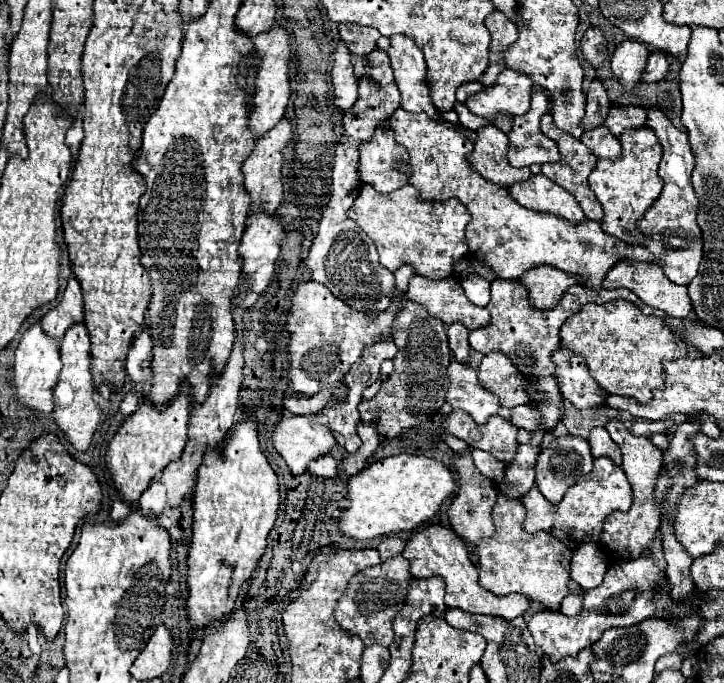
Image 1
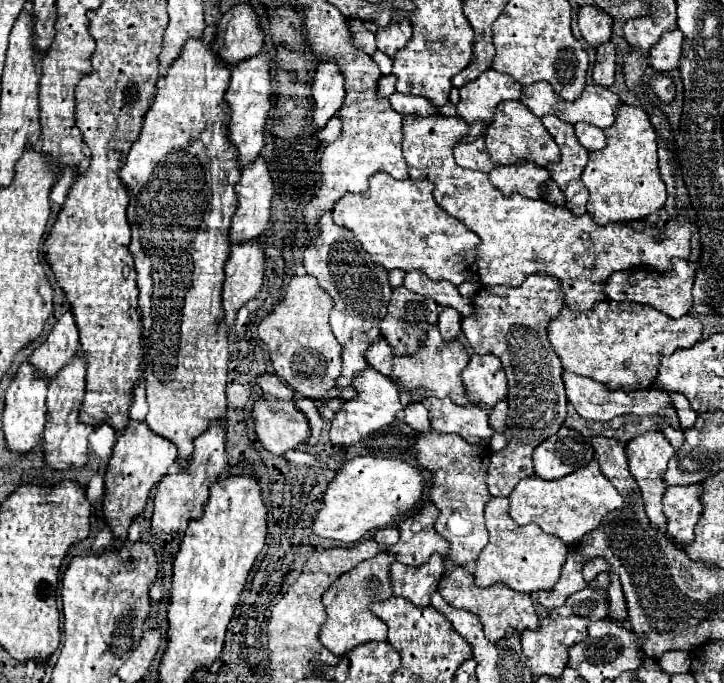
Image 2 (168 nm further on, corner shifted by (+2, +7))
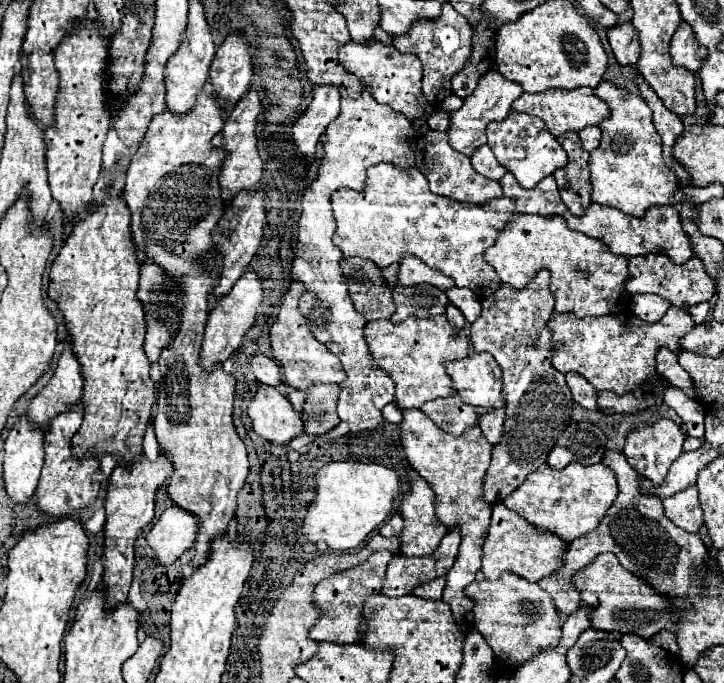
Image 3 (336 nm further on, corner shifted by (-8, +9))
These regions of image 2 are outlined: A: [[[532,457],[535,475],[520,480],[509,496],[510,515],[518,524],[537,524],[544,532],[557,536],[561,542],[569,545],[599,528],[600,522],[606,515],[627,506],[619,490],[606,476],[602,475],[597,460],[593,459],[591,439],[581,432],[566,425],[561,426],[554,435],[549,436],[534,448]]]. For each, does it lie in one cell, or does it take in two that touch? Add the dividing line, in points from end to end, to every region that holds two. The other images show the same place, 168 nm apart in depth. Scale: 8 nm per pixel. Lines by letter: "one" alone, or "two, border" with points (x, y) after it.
A: two, border (592, 460), (574, 471), (555, 479), (544, 479), (535, 475)

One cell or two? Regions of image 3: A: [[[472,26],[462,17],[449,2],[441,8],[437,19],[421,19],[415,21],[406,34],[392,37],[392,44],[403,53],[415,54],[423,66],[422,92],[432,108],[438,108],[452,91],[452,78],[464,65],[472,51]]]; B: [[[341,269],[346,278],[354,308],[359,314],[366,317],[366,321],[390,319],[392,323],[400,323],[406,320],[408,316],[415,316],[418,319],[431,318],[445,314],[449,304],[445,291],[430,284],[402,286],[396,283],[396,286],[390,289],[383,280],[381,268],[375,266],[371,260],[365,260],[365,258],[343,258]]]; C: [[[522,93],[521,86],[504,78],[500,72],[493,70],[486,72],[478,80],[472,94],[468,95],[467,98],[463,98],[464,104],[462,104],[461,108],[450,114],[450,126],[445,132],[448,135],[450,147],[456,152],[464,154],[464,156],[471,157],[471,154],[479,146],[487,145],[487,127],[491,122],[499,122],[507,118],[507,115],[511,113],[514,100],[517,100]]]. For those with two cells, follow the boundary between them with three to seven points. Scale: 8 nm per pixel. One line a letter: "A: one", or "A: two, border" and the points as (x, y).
A: one
B: two, border (391, 289), (394, 311), (390, 318)
C: one

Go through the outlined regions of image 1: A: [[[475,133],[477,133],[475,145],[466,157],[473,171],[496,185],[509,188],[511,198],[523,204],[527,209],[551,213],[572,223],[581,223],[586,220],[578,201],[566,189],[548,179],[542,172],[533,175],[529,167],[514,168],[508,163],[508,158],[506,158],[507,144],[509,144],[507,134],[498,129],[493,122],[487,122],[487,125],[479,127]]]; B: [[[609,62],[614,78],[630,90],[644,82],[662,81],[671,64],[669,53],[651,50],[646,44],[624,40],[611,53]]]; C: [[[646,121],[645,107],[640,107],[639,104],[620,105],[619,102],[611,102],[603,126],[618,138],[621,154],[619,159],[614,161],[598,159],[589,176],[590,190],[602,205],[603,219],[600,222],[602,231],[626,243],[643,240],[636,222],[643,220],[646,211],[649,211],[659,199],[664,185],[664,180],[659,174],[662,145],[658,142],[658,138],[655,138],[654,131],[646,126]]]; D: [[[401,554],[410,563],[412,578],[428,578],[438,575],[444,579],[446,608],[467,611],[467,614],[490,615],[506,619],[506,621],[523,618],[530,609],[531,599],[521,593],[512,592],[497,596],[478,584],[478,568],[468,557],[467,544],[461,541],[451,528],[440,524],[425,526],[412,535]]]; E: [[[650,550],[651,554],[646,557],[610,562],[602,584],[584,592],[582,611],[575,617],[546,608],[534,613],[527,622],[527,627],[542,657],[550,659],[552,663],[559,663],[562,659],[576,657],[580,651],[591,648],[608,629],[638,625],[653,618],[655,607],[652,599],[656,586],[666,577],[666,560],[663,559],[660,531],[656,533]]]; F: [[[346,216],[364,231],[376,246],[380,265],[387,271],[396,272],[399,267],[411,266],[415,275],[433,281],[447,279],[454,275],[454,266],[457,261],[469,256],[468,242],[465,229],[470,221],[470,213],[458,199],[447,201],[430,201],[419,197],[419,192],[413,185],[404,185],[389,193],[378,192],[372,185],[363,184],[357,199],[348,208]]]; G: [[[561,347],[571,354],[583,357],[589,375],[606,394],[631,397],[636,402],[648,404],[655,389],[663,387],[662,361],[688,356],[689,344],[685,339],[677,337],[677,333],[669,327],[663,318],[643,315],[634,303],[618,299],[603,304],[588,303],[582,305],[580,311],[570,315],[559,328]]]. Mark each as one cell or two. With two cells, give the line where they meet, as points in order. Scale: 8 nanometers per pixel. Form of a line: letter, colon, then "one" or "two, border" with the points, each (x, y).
A: two, border (532, 175), (520, 182), (514, 182), (508, 187)
B: two, border (651, 50), (645, 67), (641, 72), (640, 78), (642, 81)
C: two, border (645, 126), (625, 129), (616, 137)
D: one
E: one
F: one
G: one

